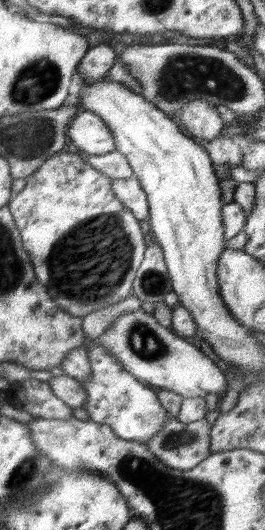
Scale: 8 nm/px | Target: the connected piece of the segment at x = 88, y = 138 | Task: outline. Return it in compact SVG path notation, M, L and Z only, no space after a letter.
M80 110L67 128L67 136L73 142L72 149L97 155L112 152L116 148L115 136L99 114Z

